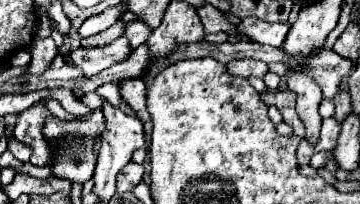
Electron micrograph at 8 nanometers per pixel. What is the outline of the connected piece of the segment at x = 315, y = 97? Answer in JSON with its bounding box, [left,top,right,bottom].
[287,70,323,146]

